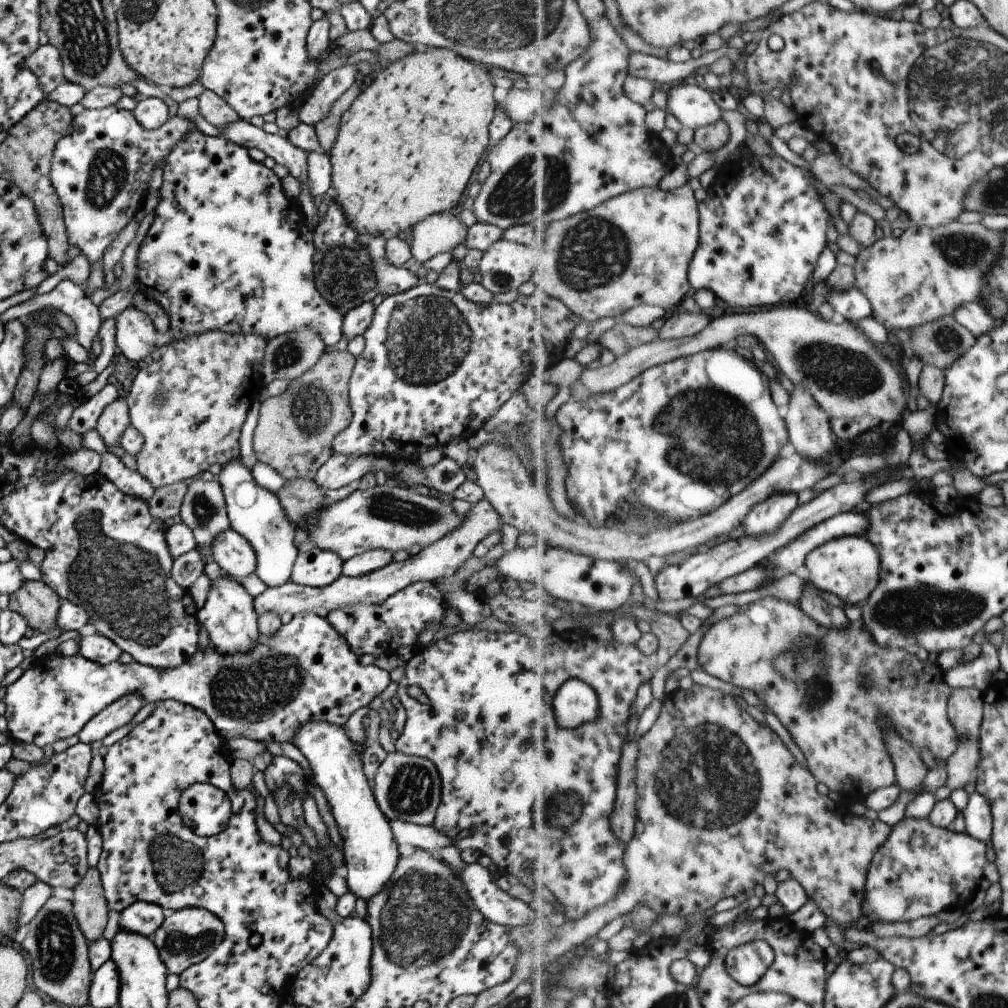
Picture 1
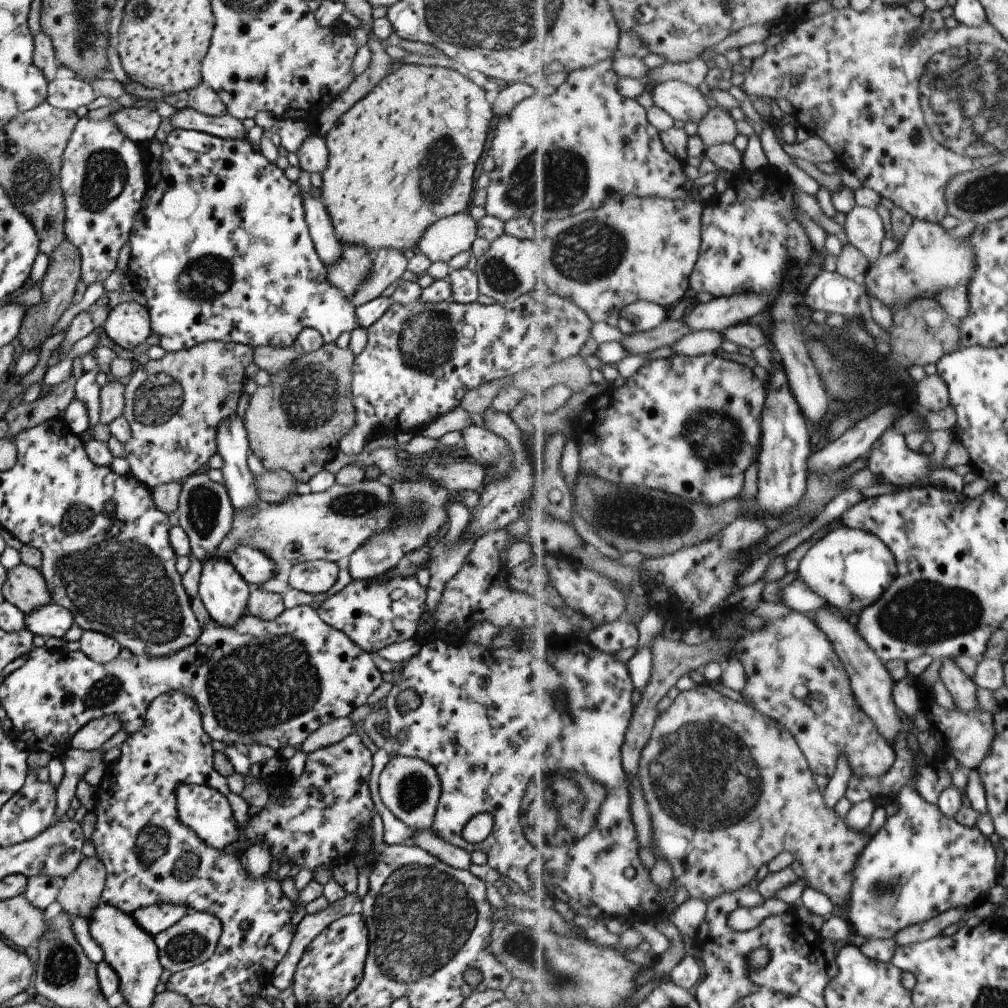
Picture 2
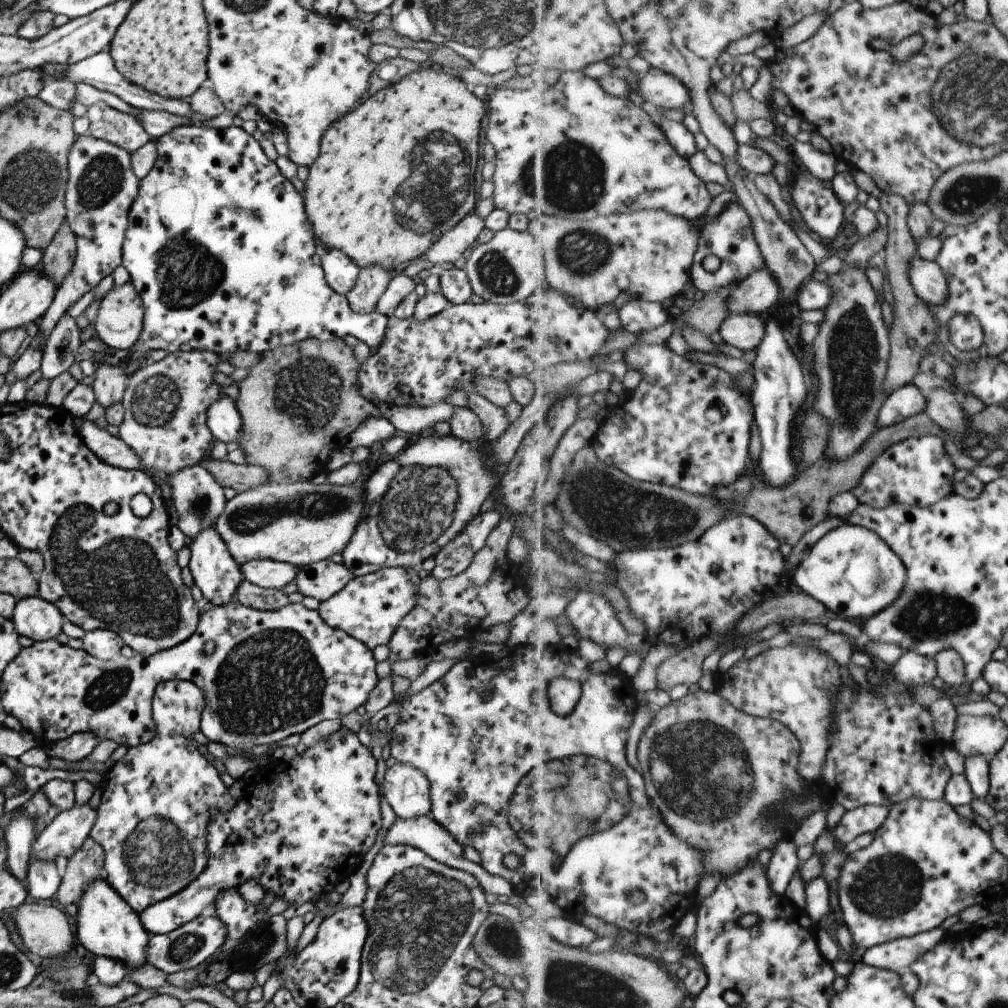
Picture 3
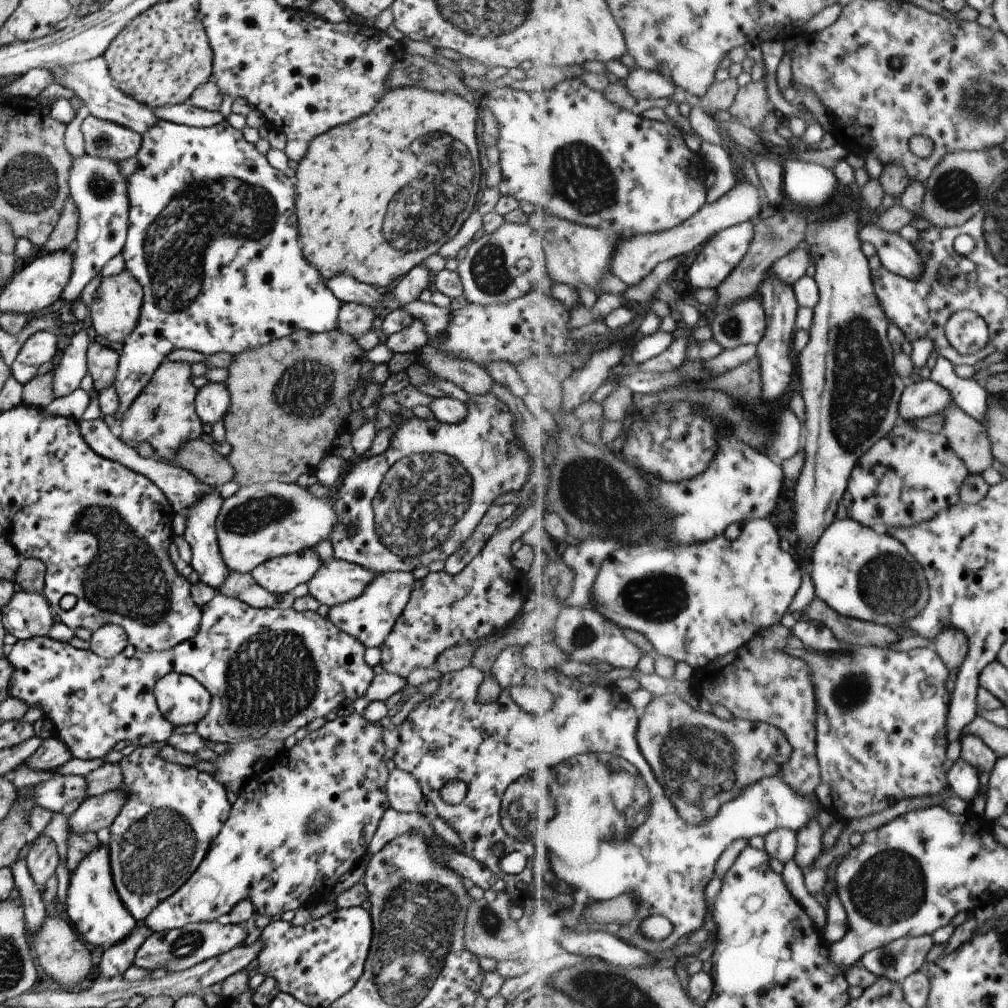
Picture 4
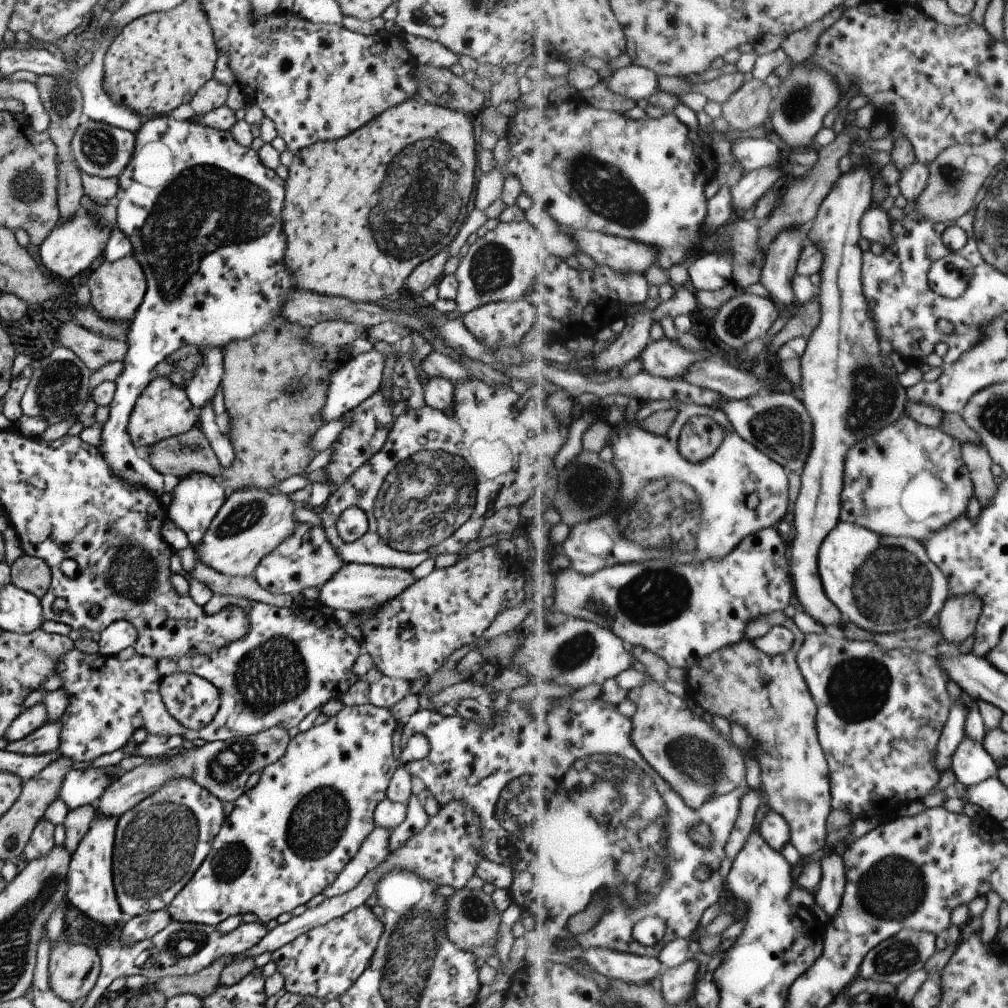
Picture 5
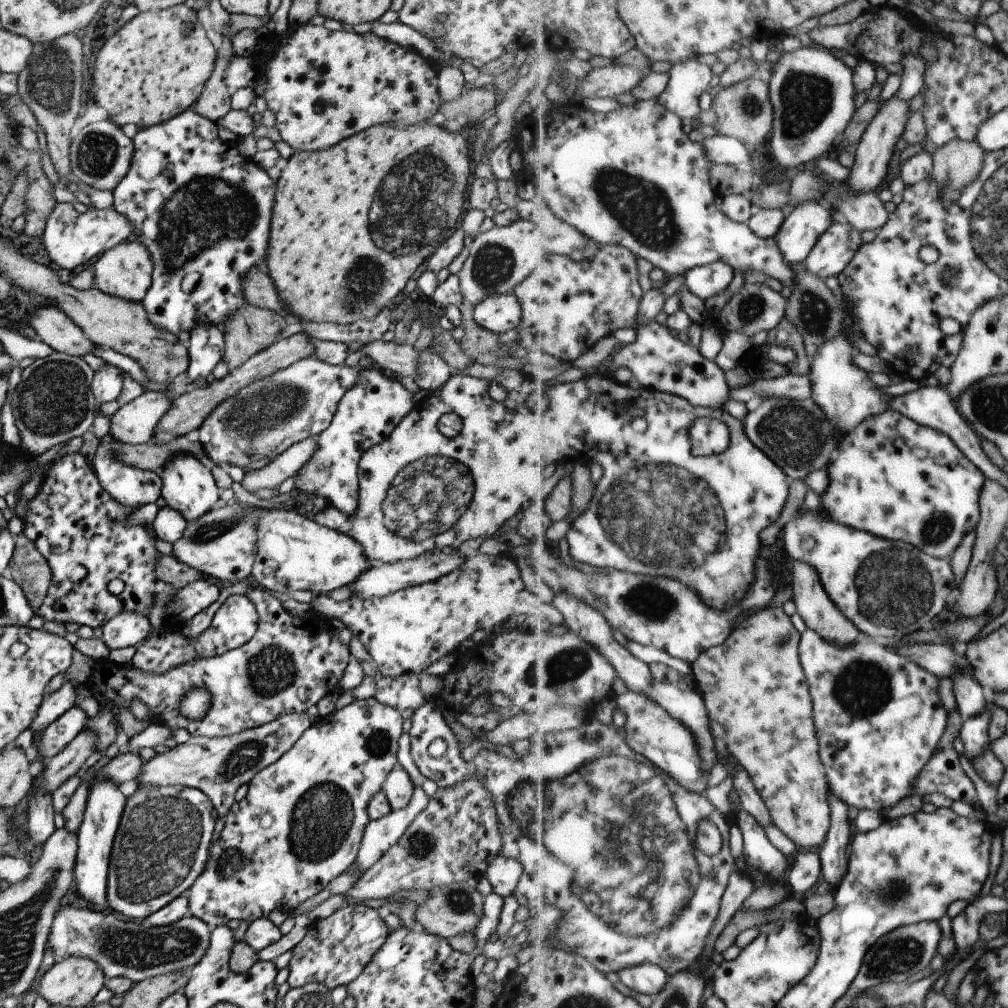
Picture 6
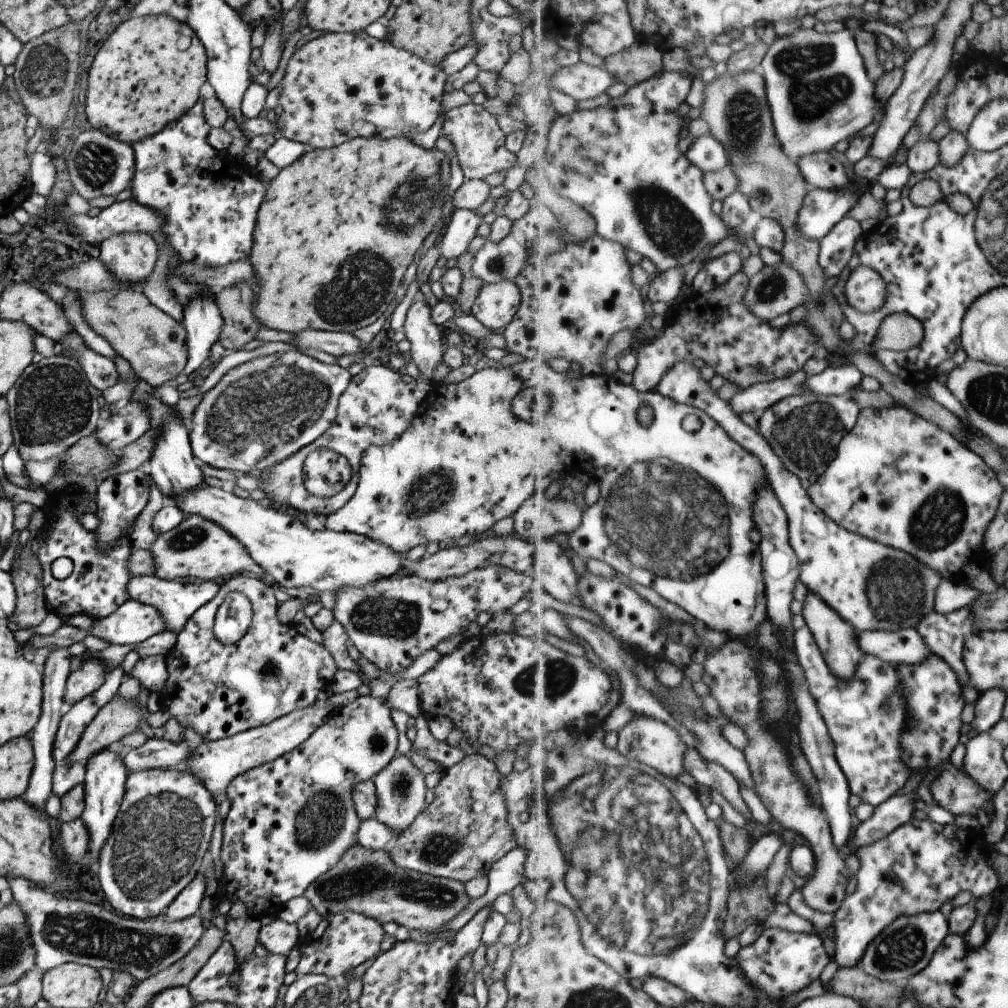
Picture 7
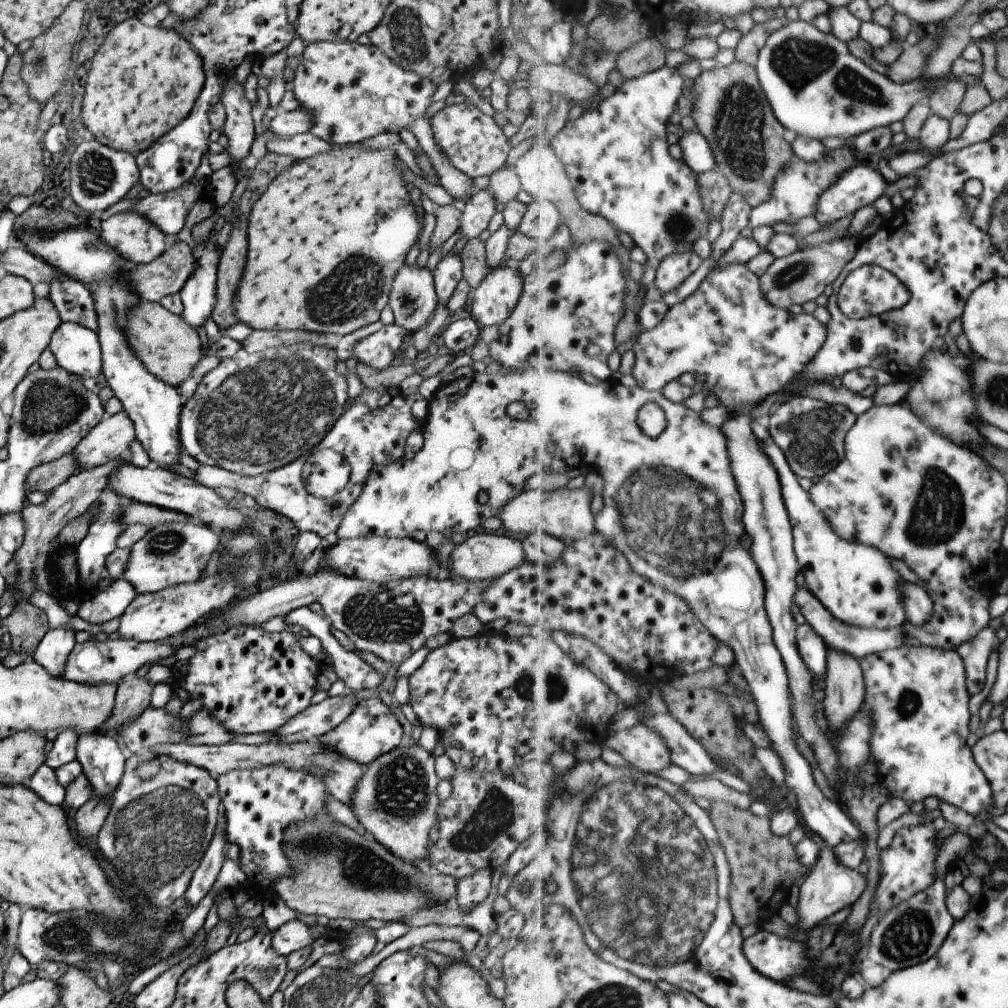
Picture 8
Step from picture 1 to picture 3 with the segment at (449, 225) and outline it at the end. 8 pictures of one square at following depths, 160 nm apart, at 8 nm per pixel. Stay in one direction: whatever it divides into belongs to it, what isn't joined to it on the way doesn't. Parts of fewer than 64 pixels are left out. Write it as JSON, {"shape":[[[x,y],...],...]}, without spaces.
{"shape":[[[474,212],[466,214],[453,228],[442,234],[423,254],[423,258],[433,262],[437,268],[442,262],[455,262],[459,256],[465,256],[471,250],[471,244],[476,241],[479,232],[484,227],[484,219]]]}

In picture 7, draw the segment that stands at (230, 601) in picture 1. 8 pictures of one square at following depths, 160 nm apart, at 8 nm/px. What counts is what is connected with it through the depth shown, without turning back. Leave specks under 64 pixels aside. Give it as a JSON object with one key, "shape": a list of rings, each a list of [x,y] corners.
{"shape":[[[117,355],[112,361],[119,375],[119,381],[134,382],[129,400],[142,405],[146,409],[150,428],[157,434],[154,440],[155,446],[153,446],[153,452],[149,456],[149,471],[147,472],[157,490],[159,490],[165,499],[170,499],[171,496],[179,496],[183,492],[189,492],[189,490],[195,490],[197,486],[201,486],[205,476],[203,476],[199,468],[198,461],[191,453],[188,433],[185,431],[185,426],[181,421],[182,418],[176,415],[176,412],[172,409],[173,406],[159,401],[159,397],[157,397],[155,389],[151,385],[136,378],[132,368],[124,358]]]}

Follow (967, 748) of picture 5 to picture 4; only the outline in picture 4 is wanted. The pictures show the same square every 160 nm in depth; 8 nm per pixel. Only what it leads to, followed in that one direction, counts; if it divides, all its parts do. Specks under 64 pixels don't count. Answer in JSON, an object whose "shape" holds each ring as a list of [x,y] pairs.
{"shape":[[[962,756],[953,762],[948,771],[950,788],[955,796],[971,804],[973,798],[980,794],[980,772],[970,765]]]}

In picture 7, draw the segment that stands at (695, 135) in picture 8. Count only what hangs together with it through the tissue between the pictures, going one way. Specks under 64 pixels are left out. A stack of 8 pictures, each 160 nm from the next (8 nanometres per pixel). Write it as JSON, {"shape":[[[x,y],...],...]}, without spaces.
{"shape":[[[710,134],[695,139],[686,154],[705,173],[722,170],[731,164],[725,146]]]}

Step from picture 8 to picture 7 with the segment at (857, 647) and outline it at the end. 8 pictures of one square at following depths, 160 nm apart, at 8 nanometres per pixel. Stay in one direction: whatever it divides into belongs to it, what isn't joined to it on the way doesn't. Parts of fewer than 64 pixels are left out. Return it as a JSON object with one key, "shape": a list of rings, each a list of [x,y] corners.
{"shape":[[[903,628],[899,632],[889,630],[869,630],[858,632],[859,647],[867,655],[879,656],[885,662],[900,664],[921,664],[933,652],[925,638],[916,628]]]}

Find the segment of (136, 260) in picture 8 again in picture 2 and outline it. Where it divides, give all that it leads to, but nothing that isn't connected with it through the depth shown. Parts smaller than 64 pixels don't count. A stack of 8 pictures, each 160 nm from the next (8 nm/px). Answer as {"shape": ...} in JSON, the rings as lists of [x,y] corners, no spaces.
{"shape":[[[133,300],[114,306],[101,327],[111,342],[129,351],[150,335],[147,309]]]}

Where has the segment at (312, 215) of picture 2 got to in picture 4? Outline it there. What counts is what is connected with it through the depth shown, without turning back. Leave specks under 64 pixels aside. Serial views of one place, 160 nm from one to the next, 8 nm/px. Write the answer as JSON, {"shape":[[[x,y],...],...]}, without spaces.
{"shape":[[[337,273],[325,280],[327,288],[331,294],[342,303],[355,303],[369,308],[377,308],[381,302],[381,292],[377,292],[375,287],[357,282],[351,276]]]}

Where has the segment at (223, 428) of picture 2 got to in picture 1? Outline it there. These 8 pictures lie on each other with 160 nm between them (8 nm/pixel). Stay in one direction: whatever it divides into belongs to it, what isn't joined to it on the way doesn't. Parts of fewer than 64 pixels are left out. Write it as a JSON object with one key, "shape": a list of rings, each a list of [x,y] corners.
{"shape":[[[237,458],[221,465],[217,474],[217,482],[220,484],[225,503],[225,510],[229,521],[229,526],[239,536],[249,542],[256,556],[255,573],[263,581],[266,587],[278,587],[289,581],[292,572],[292,564],[299,553],[296,544],[293,542],[295,526],[286,518],[282,506],[279,504],[275,493],[266,488],[260,487],[251,476],[250,470]]]}

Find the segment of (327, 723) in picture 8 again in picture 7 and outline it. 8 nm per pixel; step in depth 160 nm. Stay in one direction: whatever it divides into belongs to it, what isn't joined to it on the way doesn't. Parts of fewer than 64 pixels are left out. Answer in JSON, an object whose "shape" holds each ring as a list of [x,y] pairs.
{"shape":[[[313,703],[307,708],[292,710],[266,725],[249,728],[223,739],[204,741],[199,746],[189,750],[189,758],[185,764],[187,768],[183,772],[193,774],[205,786],[205,790],[211,794],[216,806],[219,806],[226,798],[227,784],[233,778],[251,770],[251,768],[261,766],[263,763],[273,762],[275,758],[279,758],[279,756],[283,756],[283,754],[298,747],[327,720],[333,710],[331,705],[323,707],[315,706]]]}

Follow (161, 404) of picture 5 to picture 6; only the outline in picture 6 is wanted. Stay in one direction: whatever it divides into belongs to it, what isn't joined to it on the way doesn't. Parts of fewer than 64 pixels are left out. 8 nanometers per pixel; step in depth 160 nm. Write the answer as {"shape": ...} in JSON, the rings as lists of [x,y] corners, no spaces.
{"shape":[[[142,392],[110,416],[108,432],[117,442],[142,445],[150,442],[154,426],[172,402],[161,392]]]}

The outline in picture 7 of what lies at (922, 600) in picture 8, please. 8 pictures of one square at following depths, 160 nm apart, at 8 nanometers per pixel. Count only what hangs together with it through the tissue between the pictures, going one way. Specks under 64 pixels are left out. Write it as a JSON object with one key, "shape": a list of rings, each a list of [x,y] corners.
{"shape":[[[965,606],[952,614],[939,614],[931,612],[917,629],[925,638],[927,646],[937,656],[941,656],[958,675],[959,682],[963,685],[963,696],[967,704],[976,704],[981,698],[977,686],[971,684],[971,672],[965,666],[963,650],[965,650],[965,632],[963,622],[969,618],[971,606]]]}

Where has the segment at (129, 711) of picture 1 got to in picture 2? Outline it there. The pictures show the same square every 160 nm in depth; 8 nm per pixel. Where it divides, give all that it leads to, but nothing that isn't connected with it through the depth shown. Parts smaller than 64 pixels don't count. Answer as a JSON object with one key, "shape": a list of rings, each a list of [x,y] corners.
{"shape":[[[112,715],[90,720],[84,724],[73,736],[69,744],[72,749],[92,751],[98,749],[113,733],[120,729],[120,724]]]}

